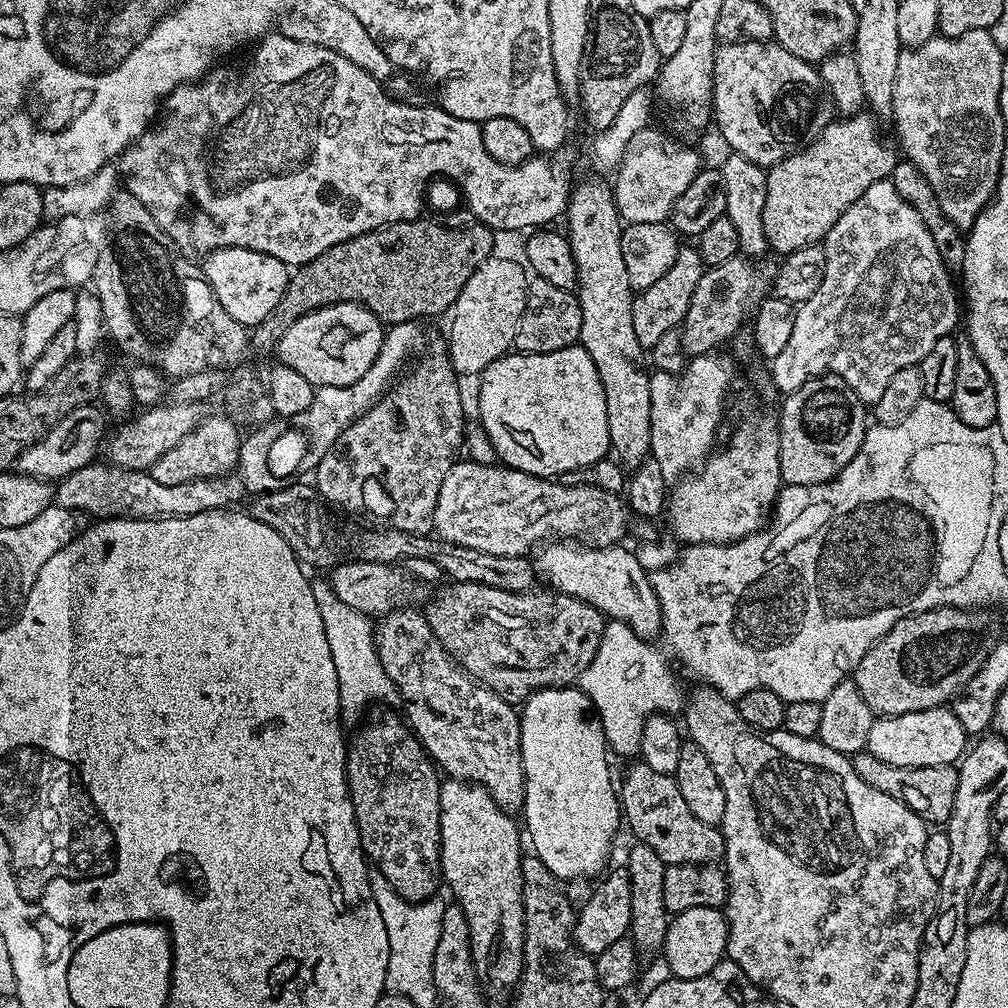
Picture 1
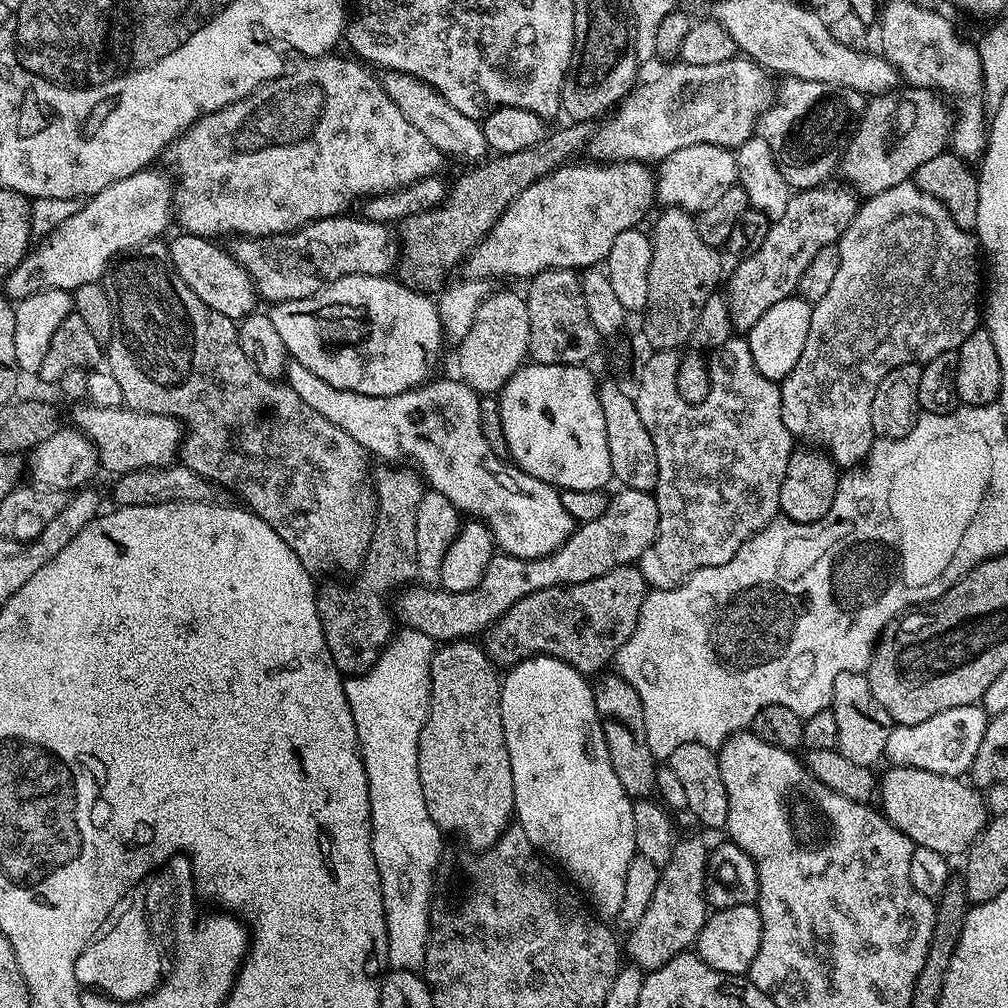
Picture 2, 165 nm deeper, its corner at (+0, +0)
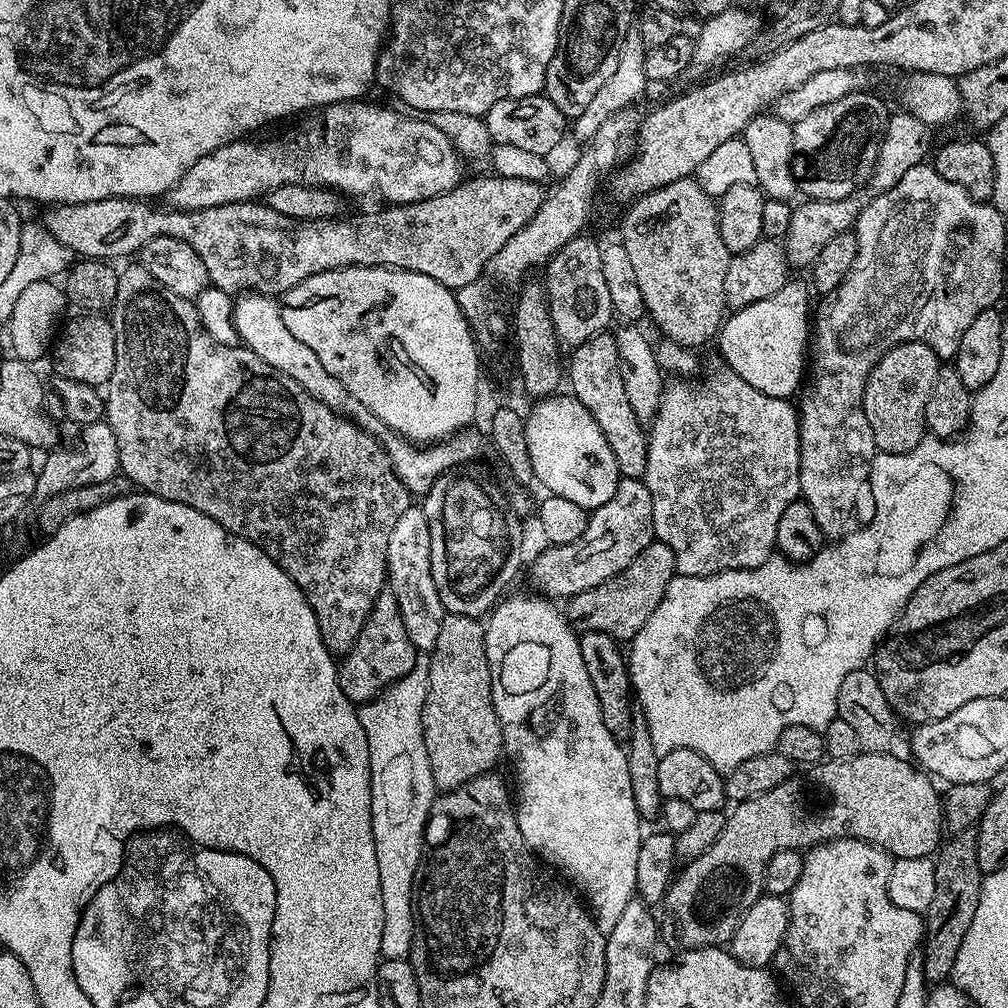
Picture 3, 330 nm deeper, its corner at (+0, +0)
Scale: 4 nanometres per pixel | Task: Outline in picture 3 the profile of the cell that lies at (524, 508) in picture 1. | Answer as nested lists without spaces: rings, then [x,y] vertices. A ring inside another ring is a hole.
[[[410,506],[406,514],[394,522],[394,530],[390,530],[386,577],[387,587],[396,596],[406,634],[420,654],[431,653],[434,642],[438,642],[438,630],[446,615],[442,598],[438,598],[438,586],[434,586],[434,574],[430,566],[432,535],[428,517],[429,513],[423,507]]]

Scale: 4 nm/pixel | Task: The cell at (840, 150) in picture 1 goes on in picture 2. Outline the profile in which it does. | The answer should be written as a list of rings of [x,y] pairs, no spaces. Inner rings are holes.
[[[900,86],[871,97],[860,125],[843,149],[839,175],[844,175],[841,177],[864,198],[882,194],[890,186],[909,183],[918,166],[949,147],[953,123],[954,112],[949,101],[931,88]]]

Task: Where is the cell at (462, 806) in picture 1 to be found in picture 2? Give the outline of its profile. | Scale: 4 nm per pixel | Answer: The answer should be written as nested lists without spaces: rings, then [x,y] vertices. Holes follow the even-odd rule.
[[[475,639],[453,640],[439,645],[432,653],[432,669],[430,678],[430,694],[428,695],[428,717],[420,731],[418,742],[418,774],[422,782],[422,798],[426,798],[426,810],[430,810],[430,818],[440,827],[441,833],[457,836],[465,840],[467,847],[472,850],[483,850],[494,846],[497,838],[513,823],[514,820],[514,774],[510,770],[510,754],[506,750],[506,734],[502,730],[502,714],[500,713],[500,686],[502,683],[501,673],[497,665],[493,664],[487,651],[476,645]]]

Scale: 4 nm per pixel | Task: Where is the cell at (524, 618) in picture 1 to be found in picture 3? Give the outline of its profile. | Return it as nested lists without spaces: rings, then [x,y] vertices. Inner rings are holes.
[[[653,539],[652,544],[646,546],[646,550],[642,550],[642,554],[638,554],[638,558],[634,558],[634,562],[630,562],[630,566],[626,566],[626,570],[622,570],[614,578],[602,582],[602,586],[594,586],[594,590],[586,590],[582,594],[571,597],[567,601],[567,619],[573,629],[580,632],[601,632],[610,634],[618,642],[630,642],[638,634],[638,630],[642,630],[642,626],[646,626],[646,618],[650,618],[650,614],[654,614],[658,602],[662,602],[662,594],[666,594],[666,586],[675,575],[677,575],[677,570],[674,552],[662,541]]]

